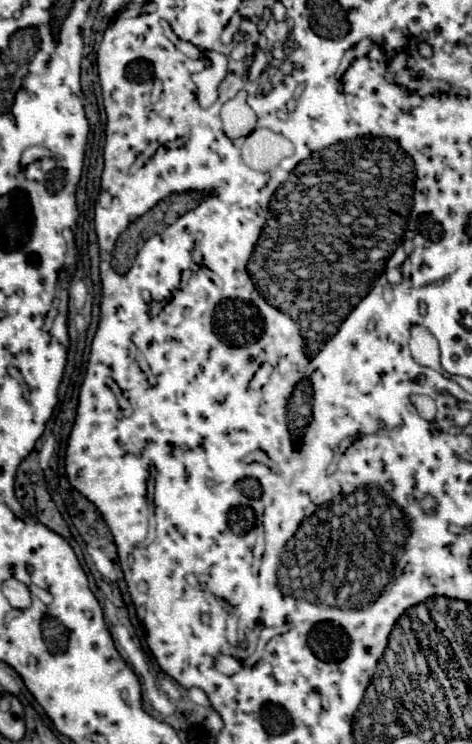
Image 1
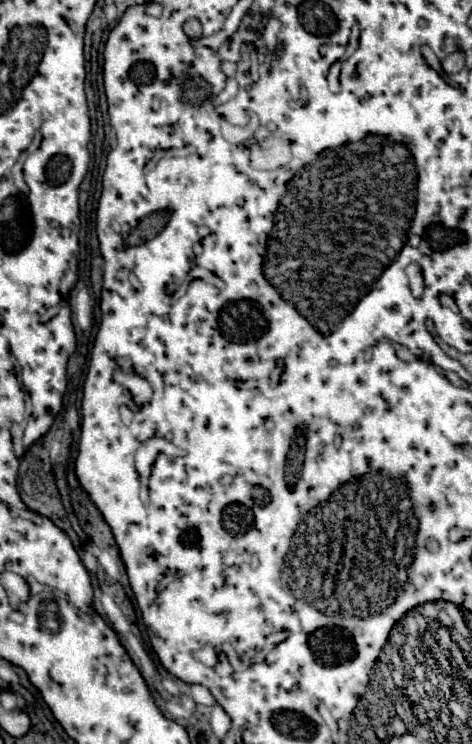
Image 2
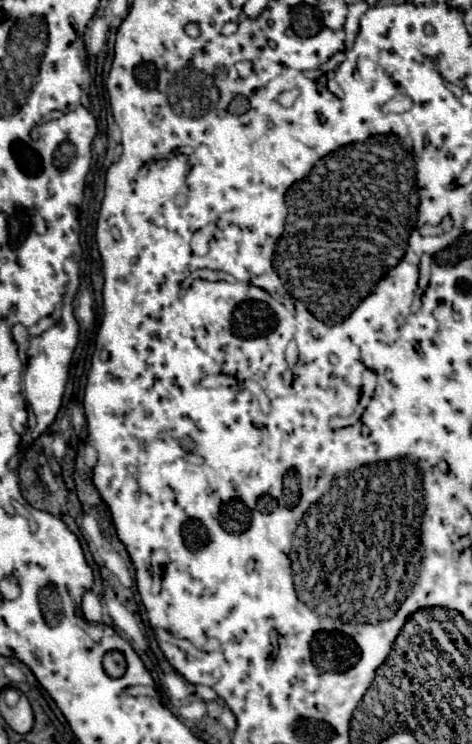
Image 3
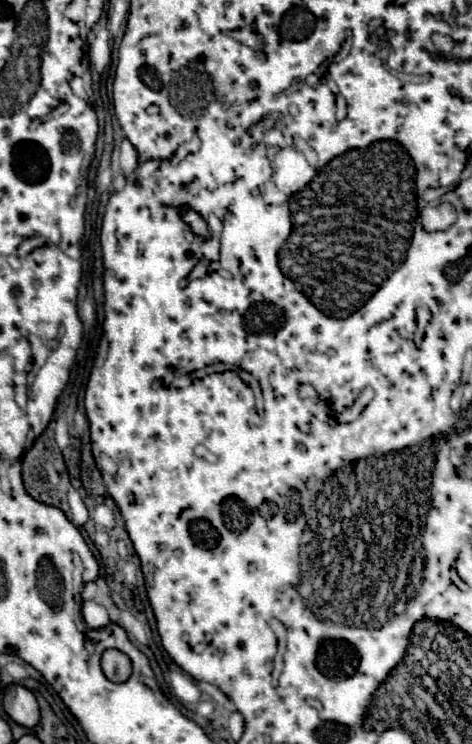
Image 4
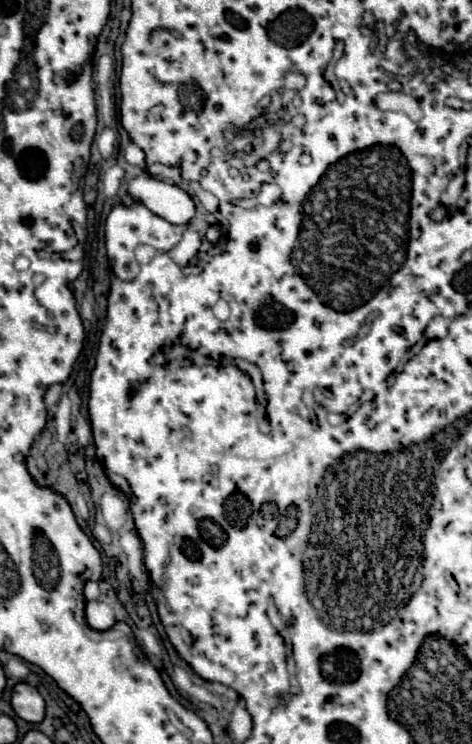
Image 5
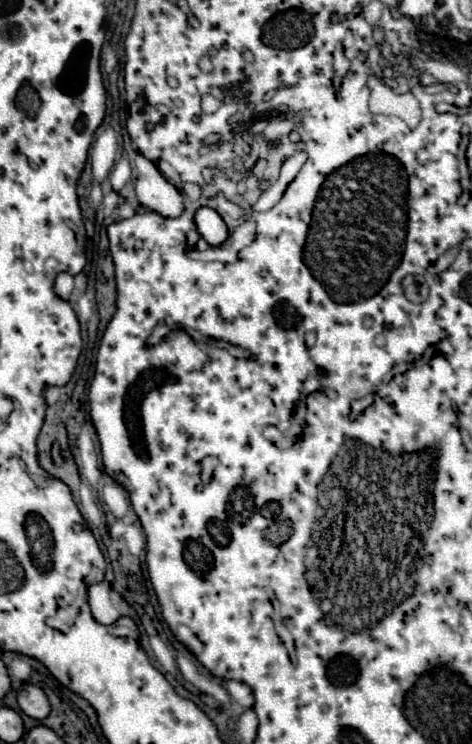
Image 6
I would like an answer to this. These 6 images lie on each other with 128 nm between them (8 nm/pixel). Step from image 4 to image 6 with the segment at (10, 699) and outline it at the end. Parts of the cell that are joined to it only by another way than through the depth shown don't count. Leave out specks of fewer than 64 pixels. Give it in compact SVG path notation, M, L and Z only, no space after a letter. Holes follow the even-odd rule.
M24 684L18 690L18 704L24 714L28 714L30 718L36 718L36 720L44 720L50 714L50 702L48 702L44 690L34 684Z

